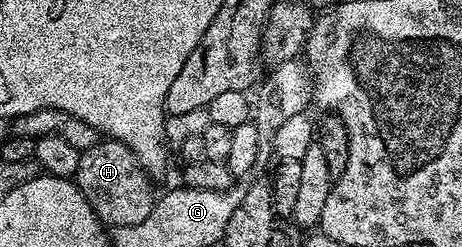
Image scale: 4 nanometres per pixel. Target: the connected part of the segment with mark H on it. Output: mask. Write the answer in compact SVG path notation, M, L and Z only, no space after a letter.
M104 138L93 145L93 149L82 151L73 181L81 189L85 201L89 201L99 222L108 228L137 225L137 221L145 221L157 198L156 192L151 192L151 176L145 174L134 153L115 139Z

